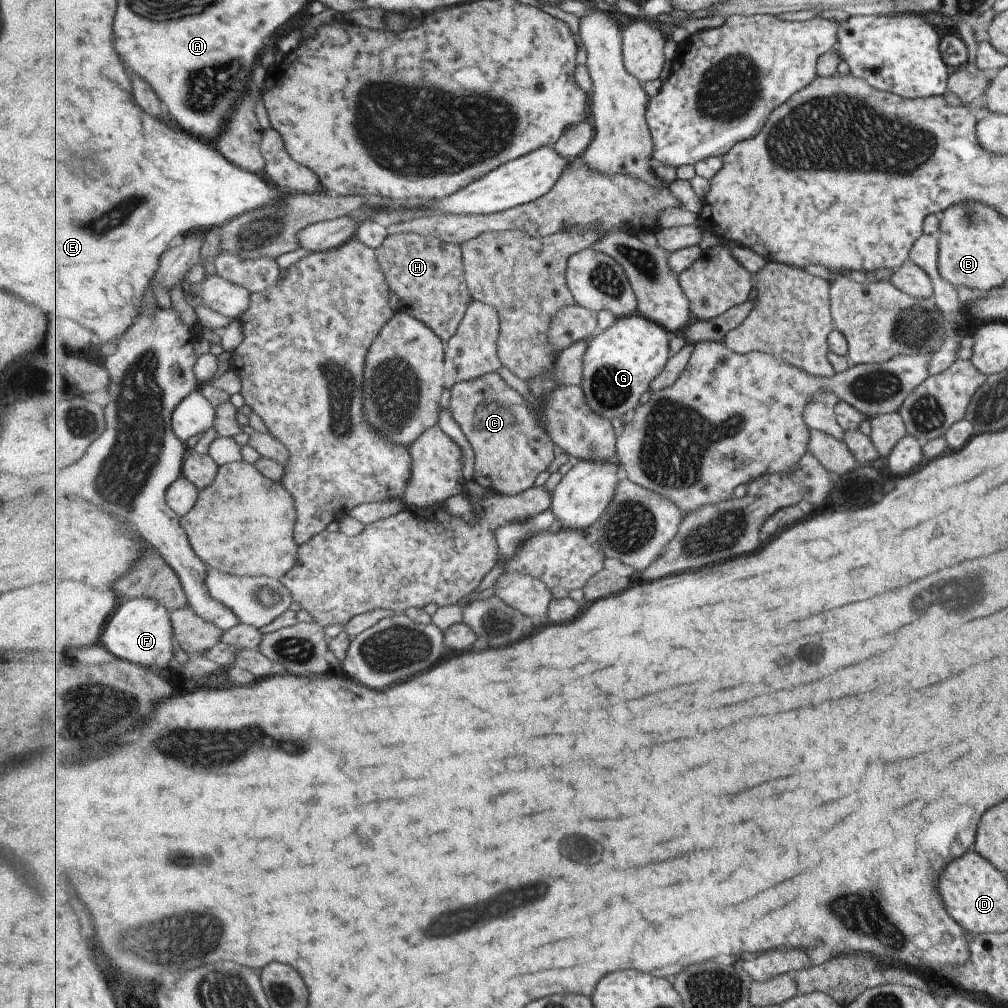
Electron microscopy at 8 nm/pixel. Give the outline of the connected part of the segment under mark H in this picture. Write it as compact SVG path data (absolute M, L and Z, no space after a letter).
M415 233L389 235L376 250L381 268L388 277L390 290L399 298L398 310L405 311L423 321L441 340L447 343L456 335L457 329L464 320L469 305L473 302L472 291L467 283L464 268L464 253L461 245L439 240L436 236L425 236Z

